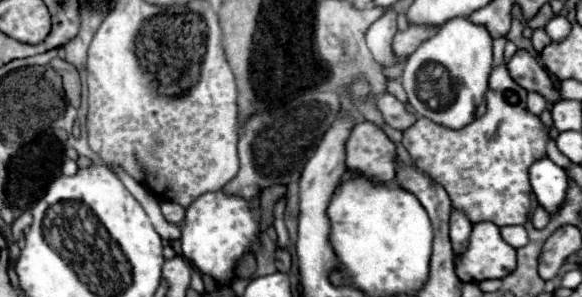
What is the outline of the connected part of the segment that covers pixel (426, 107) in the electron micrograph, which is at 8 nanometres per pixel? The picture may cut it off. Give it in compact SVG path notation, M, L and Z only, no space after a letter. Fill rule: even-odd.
M455 17L413 51L405 63L401 85L417 115L445 127L461 129L475 119L475 111L487 91L491 69L493 39L487 27L477 25L467 17Z

